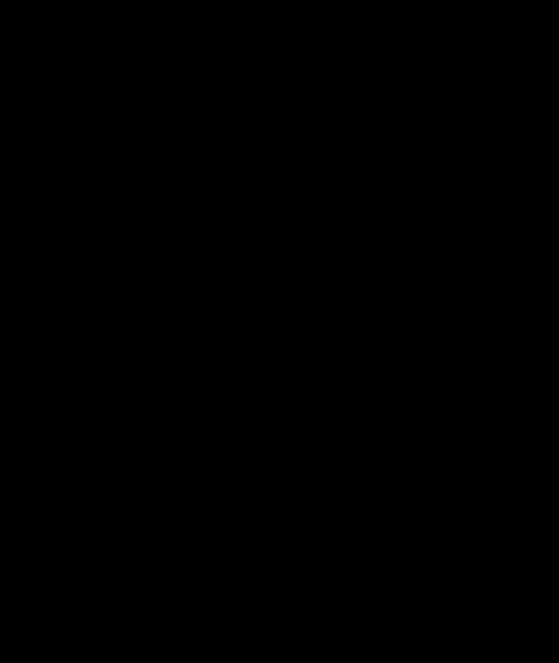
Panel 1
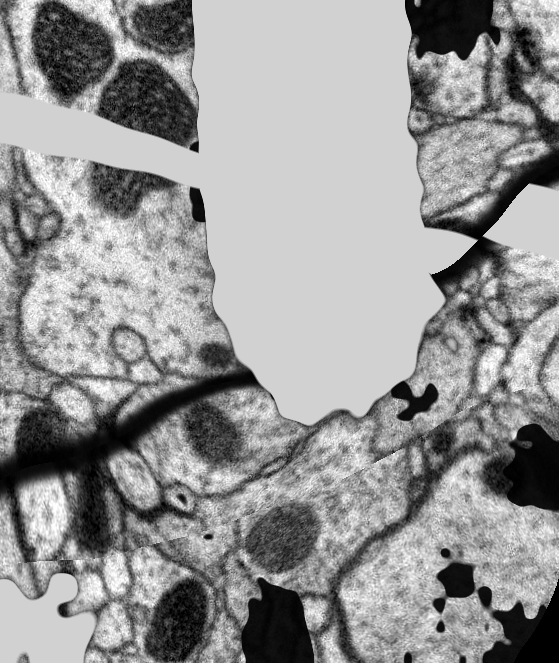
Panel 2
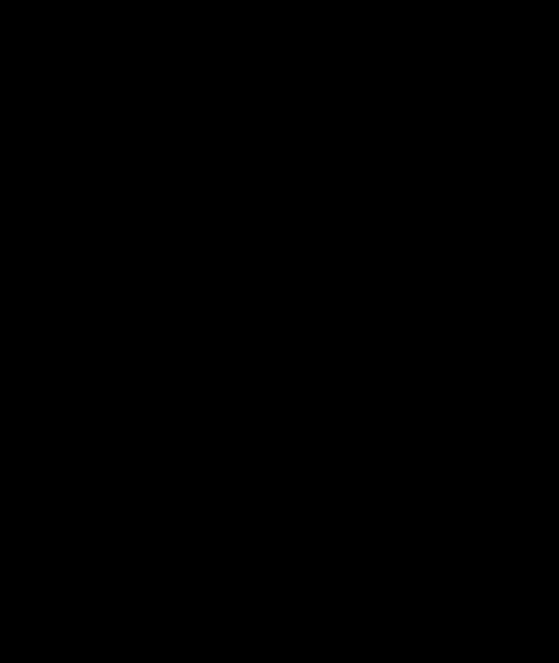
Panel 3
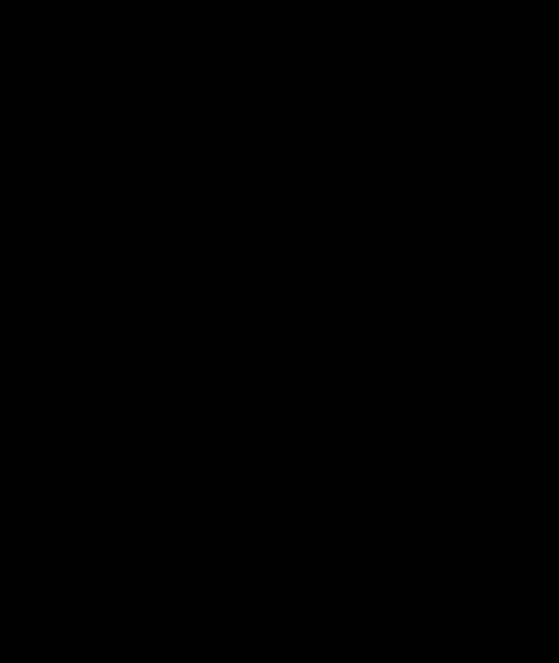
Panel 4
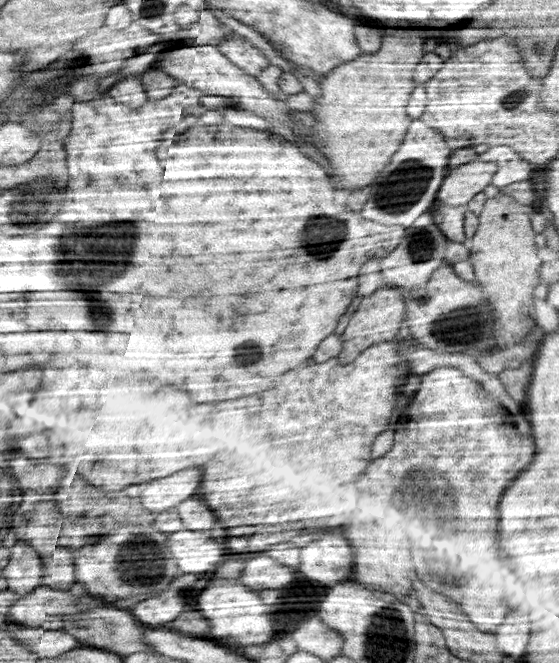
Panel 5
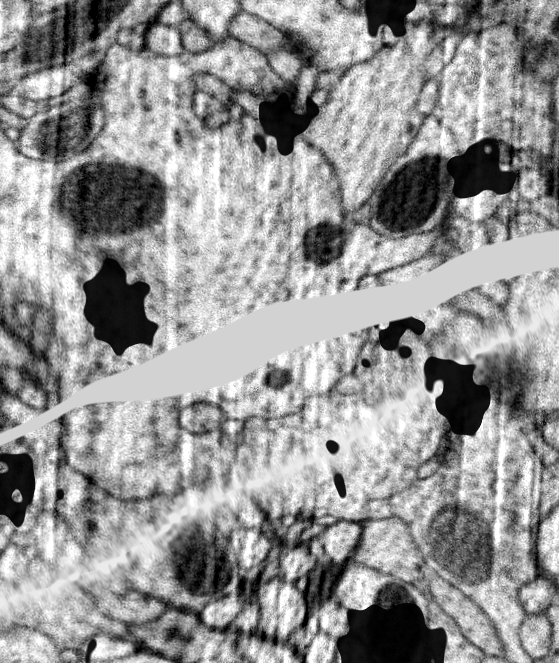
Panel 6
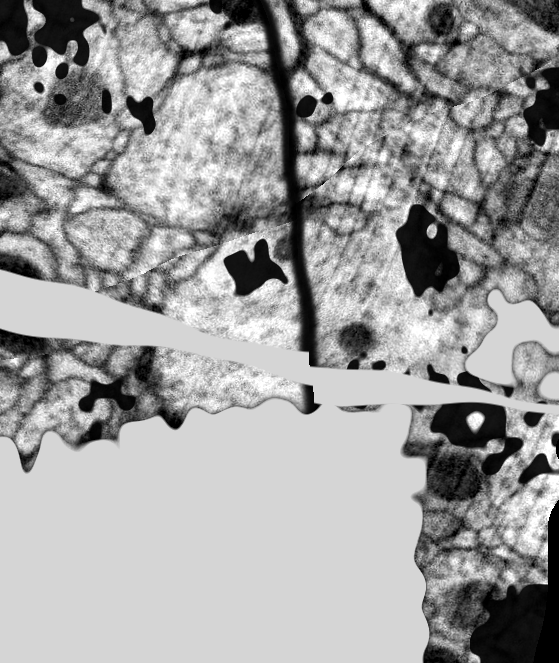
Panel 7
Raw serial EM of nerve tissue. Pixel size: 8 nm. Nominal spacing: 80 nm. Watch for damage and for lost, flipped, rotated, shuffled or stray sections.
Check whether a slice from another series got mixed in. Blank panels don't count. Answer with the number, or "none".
none

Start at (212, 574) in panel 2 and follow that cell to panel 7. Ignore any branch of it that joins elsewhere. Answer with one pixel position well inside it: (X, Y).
(148, 62)

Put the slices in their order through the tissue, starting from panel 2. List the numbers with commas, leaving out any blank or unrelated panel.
2, 6, 5, 7

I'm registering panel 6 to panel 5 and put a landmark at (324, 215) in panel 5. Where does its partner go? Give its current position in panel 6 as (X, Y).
(334, 219)

